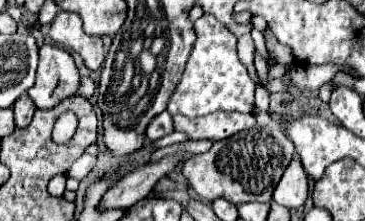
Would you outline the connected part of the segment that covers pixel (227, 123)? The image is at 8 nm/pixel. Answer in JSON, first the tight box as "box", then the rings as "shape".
{"box":[173,111,255,140],"shape":[[[218,111],[203,118],[187,118],[187,116],[173,116],[175,130],[187,132],[193,140],[223,140],[229,138],[245,128],[255,126],[253,114],[241,114],[241,112]]]}

